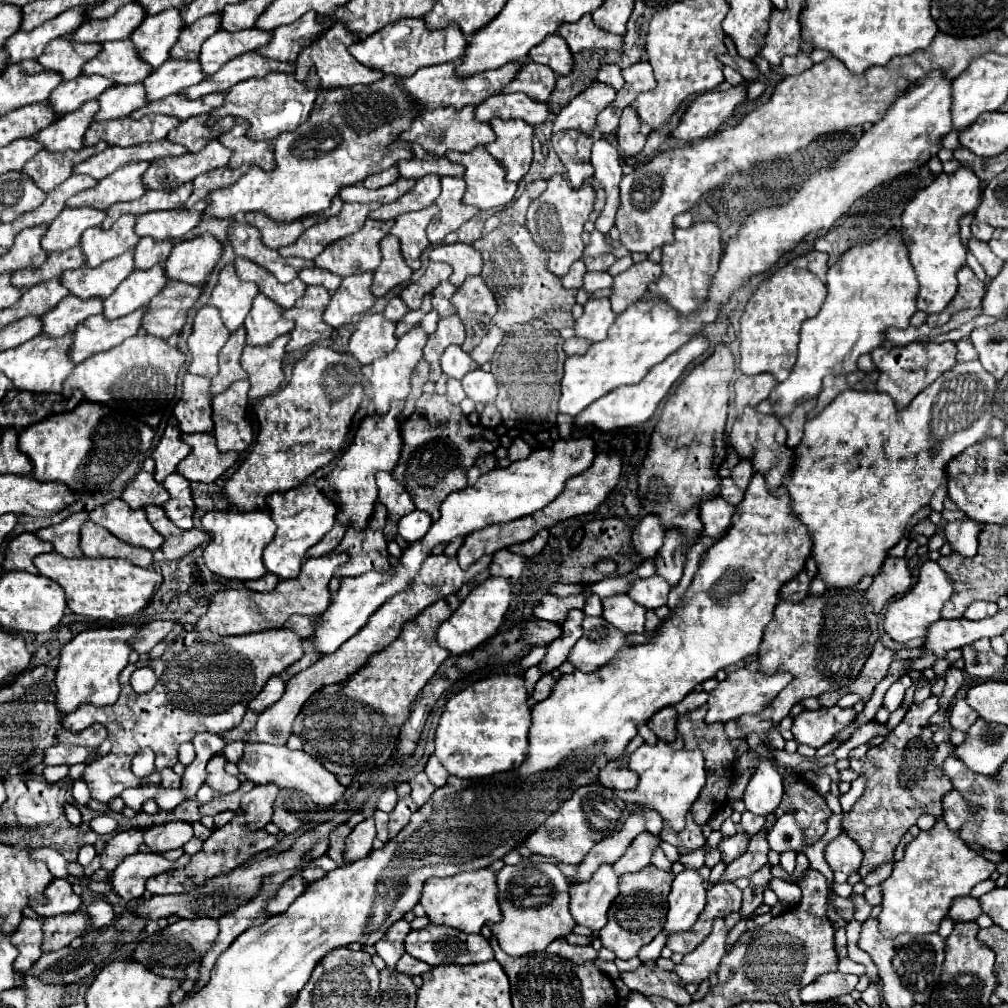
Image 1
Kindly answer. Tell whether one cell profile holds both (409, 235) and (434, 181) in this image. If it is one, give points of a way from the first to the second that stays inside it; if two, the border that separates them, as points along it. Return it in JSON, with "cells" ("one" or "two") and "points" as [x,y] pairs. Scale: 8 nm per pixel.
{"cells":"two","points":[[395,221],[400,216],[402,216],[402,214],[406,215],[410,212],[426,209],[428,208],[428,206],[433,206],[435,203]]}

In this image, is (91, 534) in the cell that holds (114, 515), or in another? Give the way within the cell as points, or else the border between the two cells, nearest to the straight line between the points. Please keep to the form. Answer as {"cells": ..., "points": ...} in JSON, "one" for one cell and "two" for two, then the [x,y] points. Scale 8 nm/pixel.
{"cells":"two","points":[[89,519],[97,525],[106,527],[106,530],[114,534],[118,540],[127,542],[132,546],[147,548],[153,552]]}

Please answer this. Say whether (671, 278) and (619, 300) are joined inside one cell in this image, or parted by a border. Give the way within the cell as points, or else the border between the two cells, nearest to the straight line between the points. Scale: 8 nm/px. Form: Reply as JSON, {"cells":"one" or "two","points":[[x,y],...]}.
{"cells":"two","points":[[648,294],[649,285],[652,282],[656,282],[656,280],[658,280],[659,278],[659,275],[661,275],[660,263]]}

